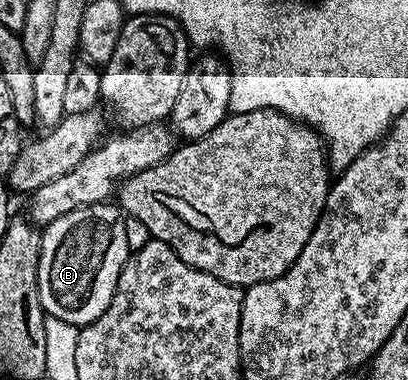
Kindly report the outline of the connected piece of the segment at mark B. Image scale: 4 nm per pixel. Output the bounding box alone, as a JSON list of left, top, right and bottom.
[37,203,130,325]

